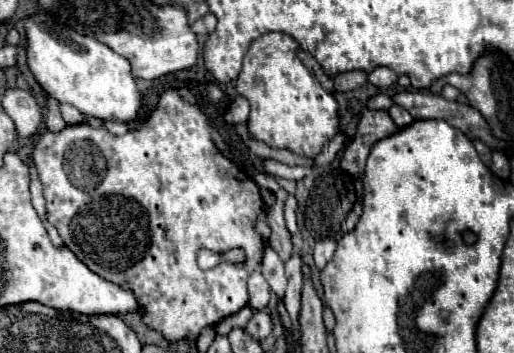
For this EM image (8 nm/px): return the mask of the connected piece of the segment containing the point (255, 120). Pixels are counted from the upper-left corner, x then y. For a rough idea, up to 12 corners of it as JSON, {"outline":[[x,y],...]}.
{"outline":[[284,33],[256,39],[236,89],[250,137],[316,157],[338,103]]}

